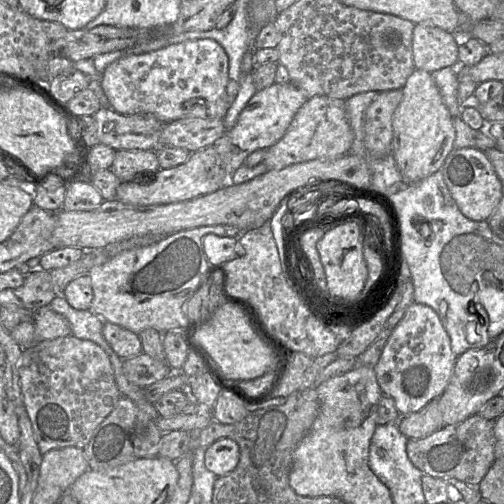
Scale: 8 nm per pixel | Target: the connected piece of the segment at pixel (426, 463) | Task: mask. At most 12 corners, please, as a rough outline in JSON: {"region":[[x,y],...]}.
{"region":[[478,413],[422,439],[423,473],[479,485],[496,460],[494,422]]}

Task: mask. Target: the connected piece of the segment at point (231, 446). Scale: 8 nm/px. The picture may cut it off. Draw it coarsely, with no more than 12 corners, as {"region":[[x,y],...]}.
{"region":[[221,438],[205,452],[205,466],[217,477],[235,469],[236,441]]}

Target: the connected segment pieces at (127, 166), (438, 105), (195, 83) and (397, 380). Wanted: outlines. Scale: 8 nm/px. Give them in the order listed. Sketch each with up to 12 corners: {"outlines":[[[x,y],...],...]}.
{"outlines":[[[118,150],[110,170],[121,183],[155,176],[157,152]],[[415,68],[392,117],[391,154],[413,184],[442,168],[455,128]],[[213,39],[128,53],[100,74],[110,108],[162,123],[221,118]],[[413,302],[374,370],[401,416],[443,393],[457,357]]]}

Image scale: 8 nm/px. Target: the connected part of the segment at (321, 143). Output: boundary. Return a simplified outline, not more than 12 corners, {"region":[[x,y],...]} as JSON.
{"region":[[317,95],[266,149],[269,170],[350,151],[345,99]]}

